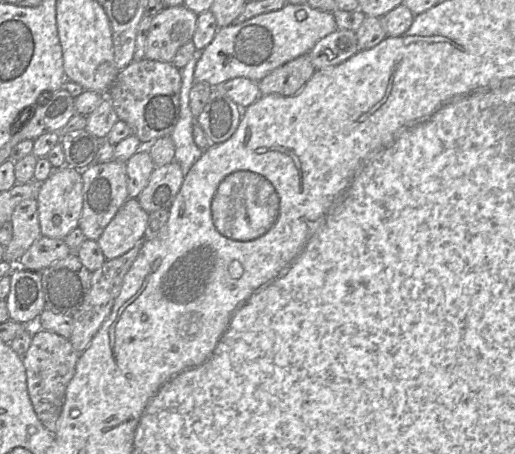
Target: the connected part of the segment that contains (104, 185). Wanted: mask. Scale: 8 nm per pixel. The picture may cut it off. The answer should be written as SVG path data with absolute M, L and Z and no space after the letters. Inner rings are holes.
M117 160L92 164L82 171L83 207L79 220L86 239L97 241L122 205L128 200L126 163Z

